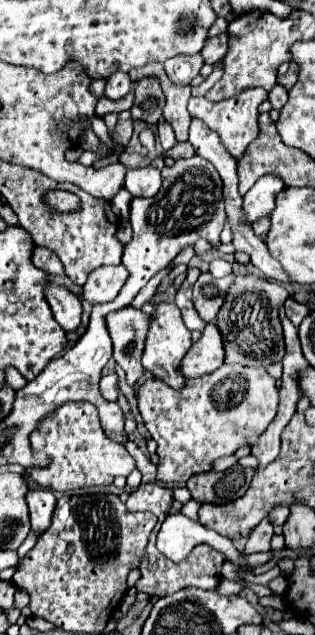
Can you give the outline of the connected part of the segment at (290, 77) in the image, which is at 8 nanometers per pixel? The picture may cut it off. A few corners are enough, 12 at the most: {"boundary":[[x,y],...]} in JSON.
{"boundary":[[291,62],[289,70],[277,76],[277,84],[291,90],[297,82],[299,66]]}

